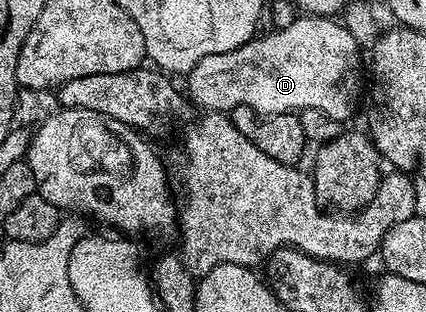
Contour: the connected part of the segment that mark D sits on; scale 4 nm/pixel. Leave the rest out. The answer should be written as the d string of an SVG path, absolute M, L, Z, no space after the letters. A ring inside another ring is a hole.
M297 17L294 18L286 27L277 27L273 29L270 35L264 33L247 40L239 49L231 49L227 53L211 53L211 57L203 57L195 66L187 72L189 79L189 95L205 111L219 111L222 113L231 113L236 107L250 107L255 109L261 115L278 115L279 113L299 113L303 109L323 109L327 117L335 117L342 121L348 121L357 111L357 98L361 95L361 55L362 48L358 47L355 37L345 28L344 22L338 21L333 17Z

